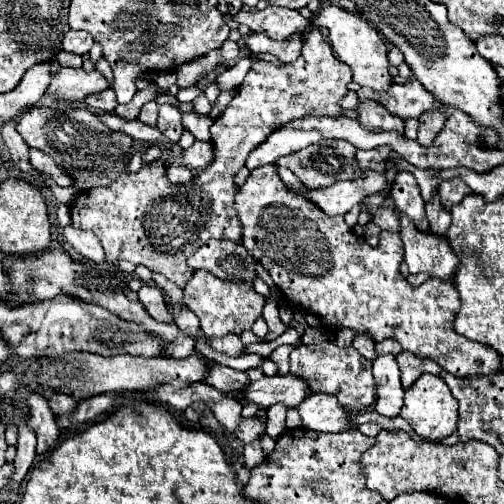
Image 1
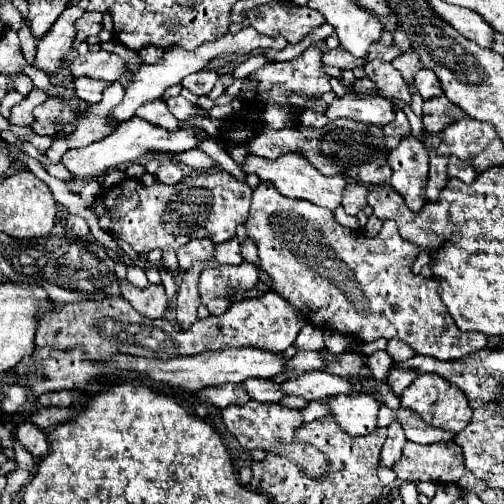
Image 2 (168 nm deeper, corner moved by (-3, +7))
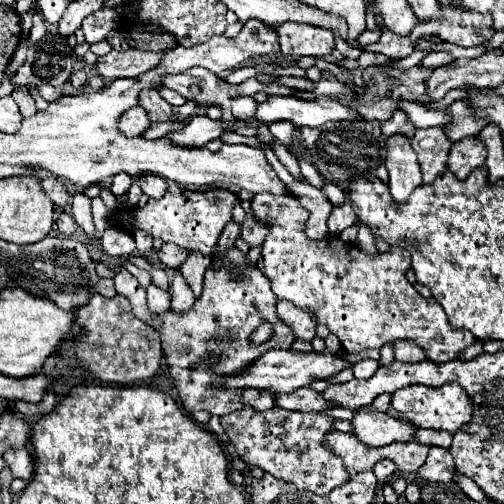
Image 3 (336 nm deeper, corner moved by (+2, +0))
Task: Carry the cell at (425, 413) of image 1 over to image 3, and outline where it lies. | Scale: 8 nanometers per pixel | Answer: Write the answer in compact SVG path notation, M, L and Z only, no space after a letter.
M444 384L440 388L430 386L406 386L392 394L392 406L402 414L404 420L412 422L420 428L432 428L432 430L446 430L454 434L472 418L472 400L458 384Z

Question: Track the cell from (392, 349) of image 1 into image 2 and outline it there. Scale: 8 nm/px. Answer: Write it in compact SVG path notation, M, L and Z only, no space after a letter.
M391 339L389 345L387 345L387 353L393 357L393 361L405 361L409 357L413 357L413 349L409 349L403 341L397 341L397 339Z

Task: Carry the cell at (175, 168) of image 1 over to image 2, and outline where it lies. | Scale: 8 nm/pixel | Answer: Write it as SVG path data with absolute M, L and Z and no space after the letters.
M163 161L155 173L155 179L165 183L165 185L173 185L173 183L179 183L183 179L183 171L177 163L173 161Z

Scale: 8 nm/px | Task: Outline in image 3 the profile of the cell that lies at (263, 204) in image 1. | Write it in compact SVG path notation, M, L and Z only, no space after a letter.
M257 193L252 198L252 218L268 228L256 268L270 280L272 292L280 300L288 300L294 306L308 310L316 324L324 324L332 334L338 334L344 350L358 354L366 348L382 348L384 344L390 344L394 340L410 340L424 350L430 362L440 364L456 360L464 348L476 342L472 332L454 330L442 306L434 298L420 296L406 280L406 270L411 268L411 255L406 248L392 246L388 252L370 256L358 246L346 244L338 235L329 234L320 240L310 240L304 232L310 212L304 210L298 200L280 200L268 193Z

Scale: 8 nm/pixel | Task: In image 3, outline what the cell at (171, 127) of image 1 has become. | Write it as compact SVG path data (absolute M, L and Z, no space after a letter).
M136 106L136 108L128 110L128 112L124 112L124 116L120 118L120 130L126 136L140 136L150 126L152 126L152 120L150 120L148 112L142 106Z

